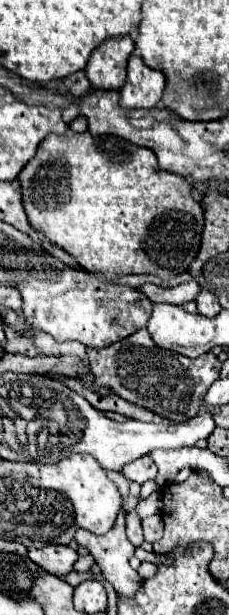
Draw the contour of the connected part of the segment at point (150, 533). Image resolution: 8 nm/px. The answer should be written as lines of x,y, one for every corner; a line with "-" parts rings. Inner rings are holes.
152,515
148,519
142,521
142,529
144,529
144,539
148,543
154,543
162,537
162,529
164,529
164,523
162,523
162,517
160,515

